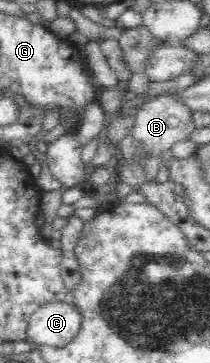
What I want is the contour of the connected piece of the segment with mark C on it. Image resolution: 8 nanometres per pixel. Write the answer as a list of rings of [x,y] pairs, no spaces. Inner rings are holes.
[[[68,298],[48,301],[30,317],[26,341],[39,345],[68,345],[82,328],[85,315]]]

